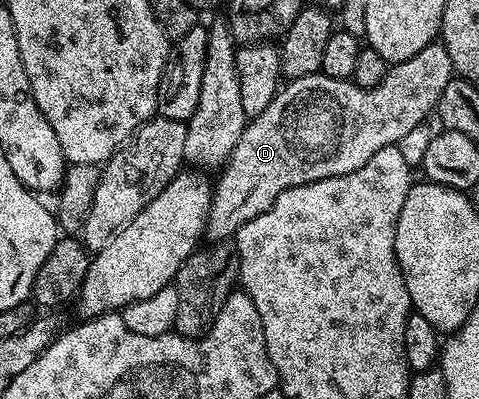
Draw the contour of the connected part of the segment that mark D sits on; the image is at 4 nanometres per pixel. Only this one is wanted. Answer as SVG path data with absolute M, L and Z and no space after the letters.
M443 42L426 45L422 53L414 53L405 63L389 66L388 76L376 87L360 87L346 79L326 77L323 73L298 77L285 82L276 92L274 101L266 105L263 113L249 119L238 145L224 164L220 181L216 181L212 193L212 204L208 214L206 235L212 241L228 241L246 221L266 213L274 201L286 189L303 183L322 181L326 177L338 177L362 169L378 149L395 147L410 133L410 129L421 126L427 115L436 110L442 89L454 78L450 53L446 53Z

